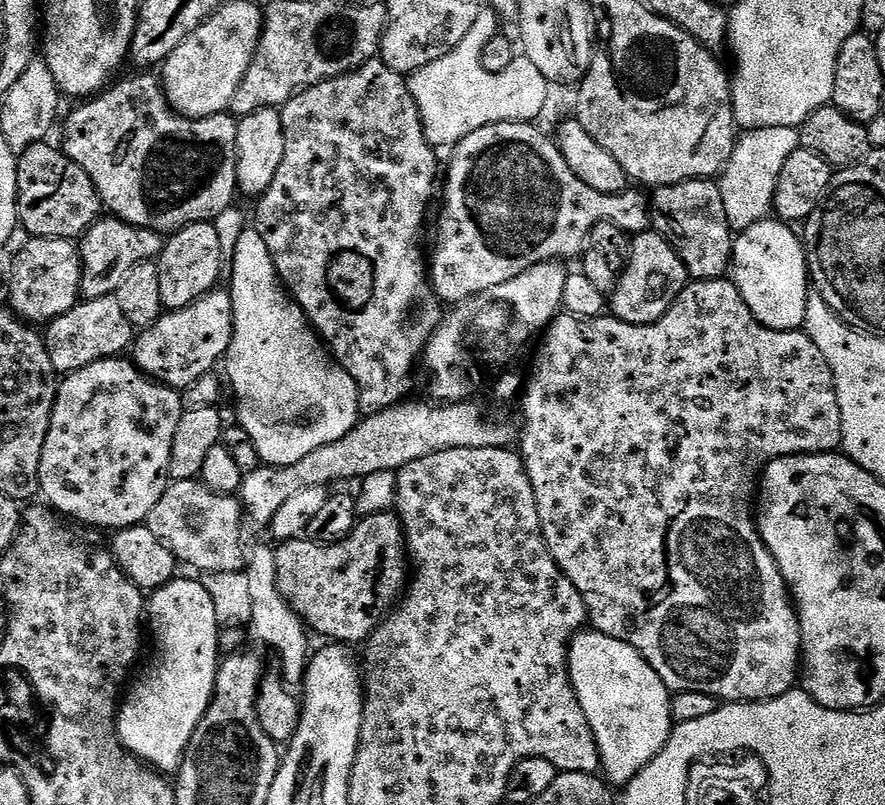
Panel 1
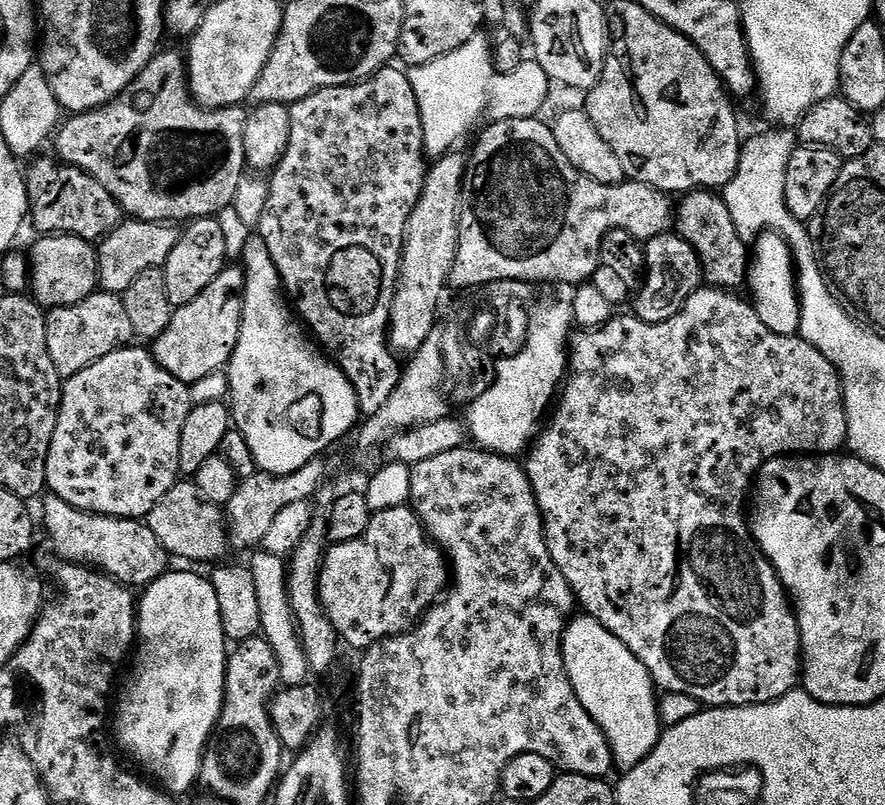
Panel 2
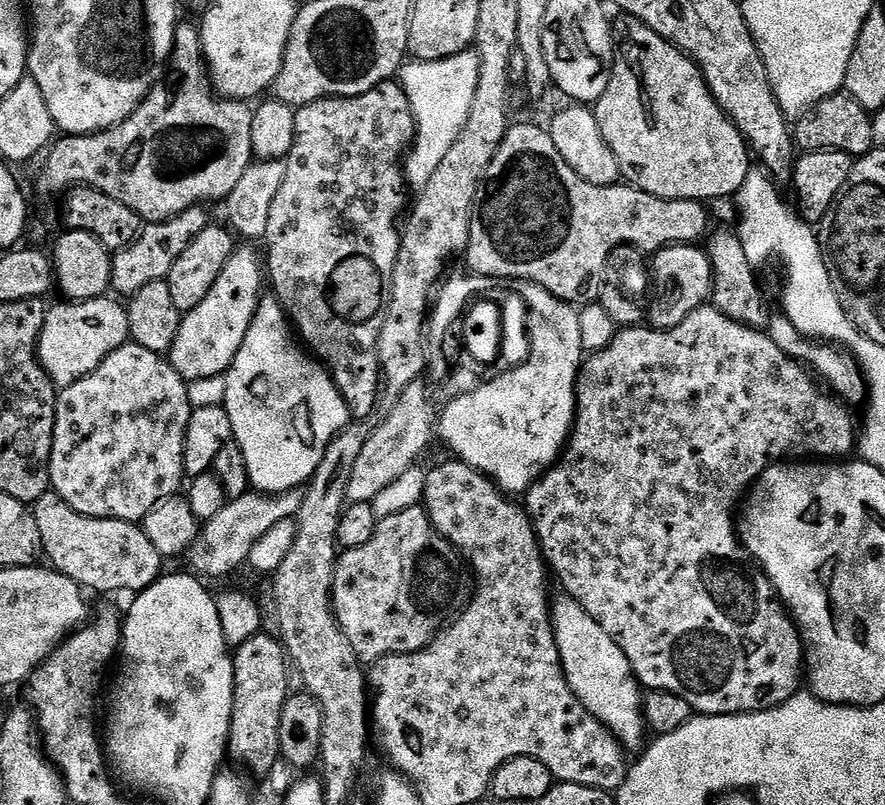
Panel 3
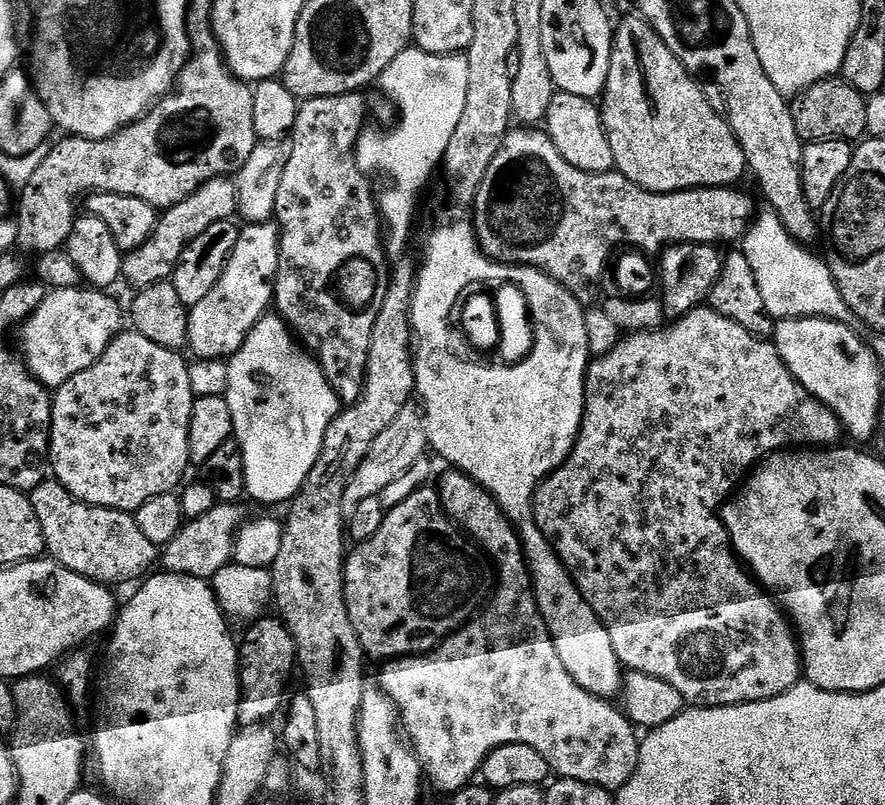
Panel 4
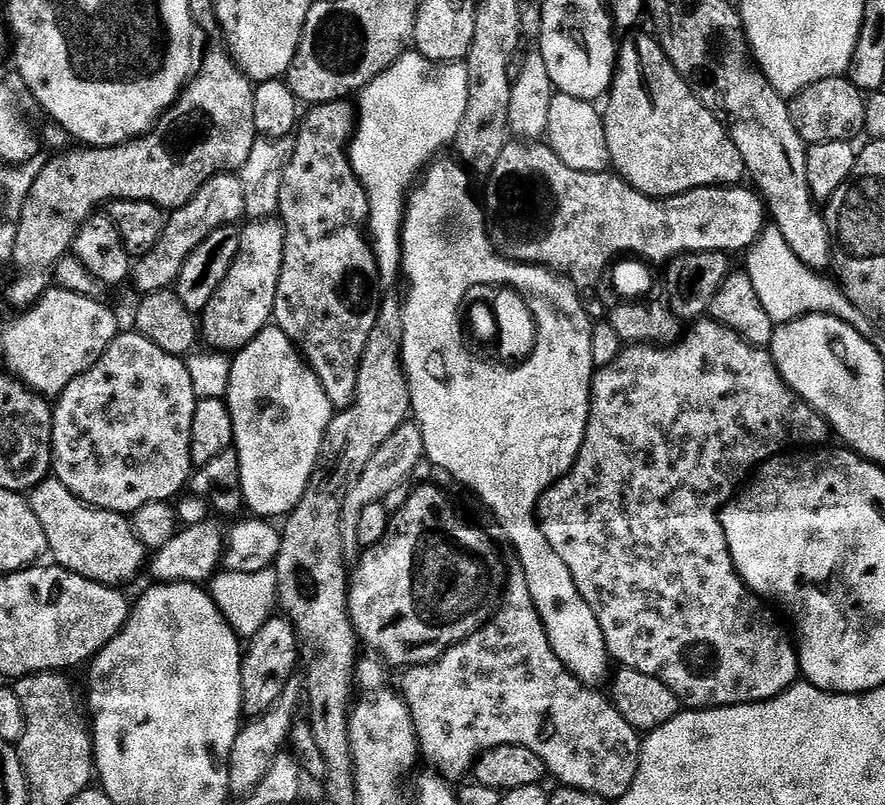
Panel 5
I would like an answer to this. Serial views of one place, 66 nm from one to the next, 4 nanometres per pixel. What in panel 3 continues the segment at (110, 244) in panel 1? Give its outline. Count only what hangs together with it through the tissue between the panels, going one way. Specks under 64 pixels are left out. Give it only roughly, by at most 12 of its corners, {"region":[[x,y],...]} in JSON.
{"region":[[197,206],[145,223],[111,257],[111,291],[167,278],[210,223]]}

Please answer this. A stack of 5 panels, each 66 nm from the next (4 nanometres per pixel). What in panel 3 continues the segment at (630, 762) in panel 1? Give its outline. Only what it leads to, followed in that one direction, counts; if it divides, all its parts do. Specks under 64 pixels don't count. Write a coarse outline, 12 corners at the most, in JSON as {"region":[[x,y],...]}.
{"region":[[571,596],[550,604],[572,693],[625,750],[645,747],[642,685]]}

